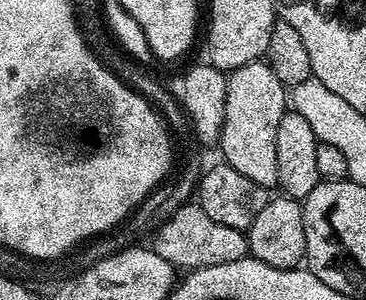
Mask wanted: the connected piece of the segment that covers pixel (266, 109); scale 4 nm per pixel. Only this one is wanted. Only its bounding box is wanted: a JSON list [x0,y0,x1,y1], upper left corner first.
[220,60,288,188]

